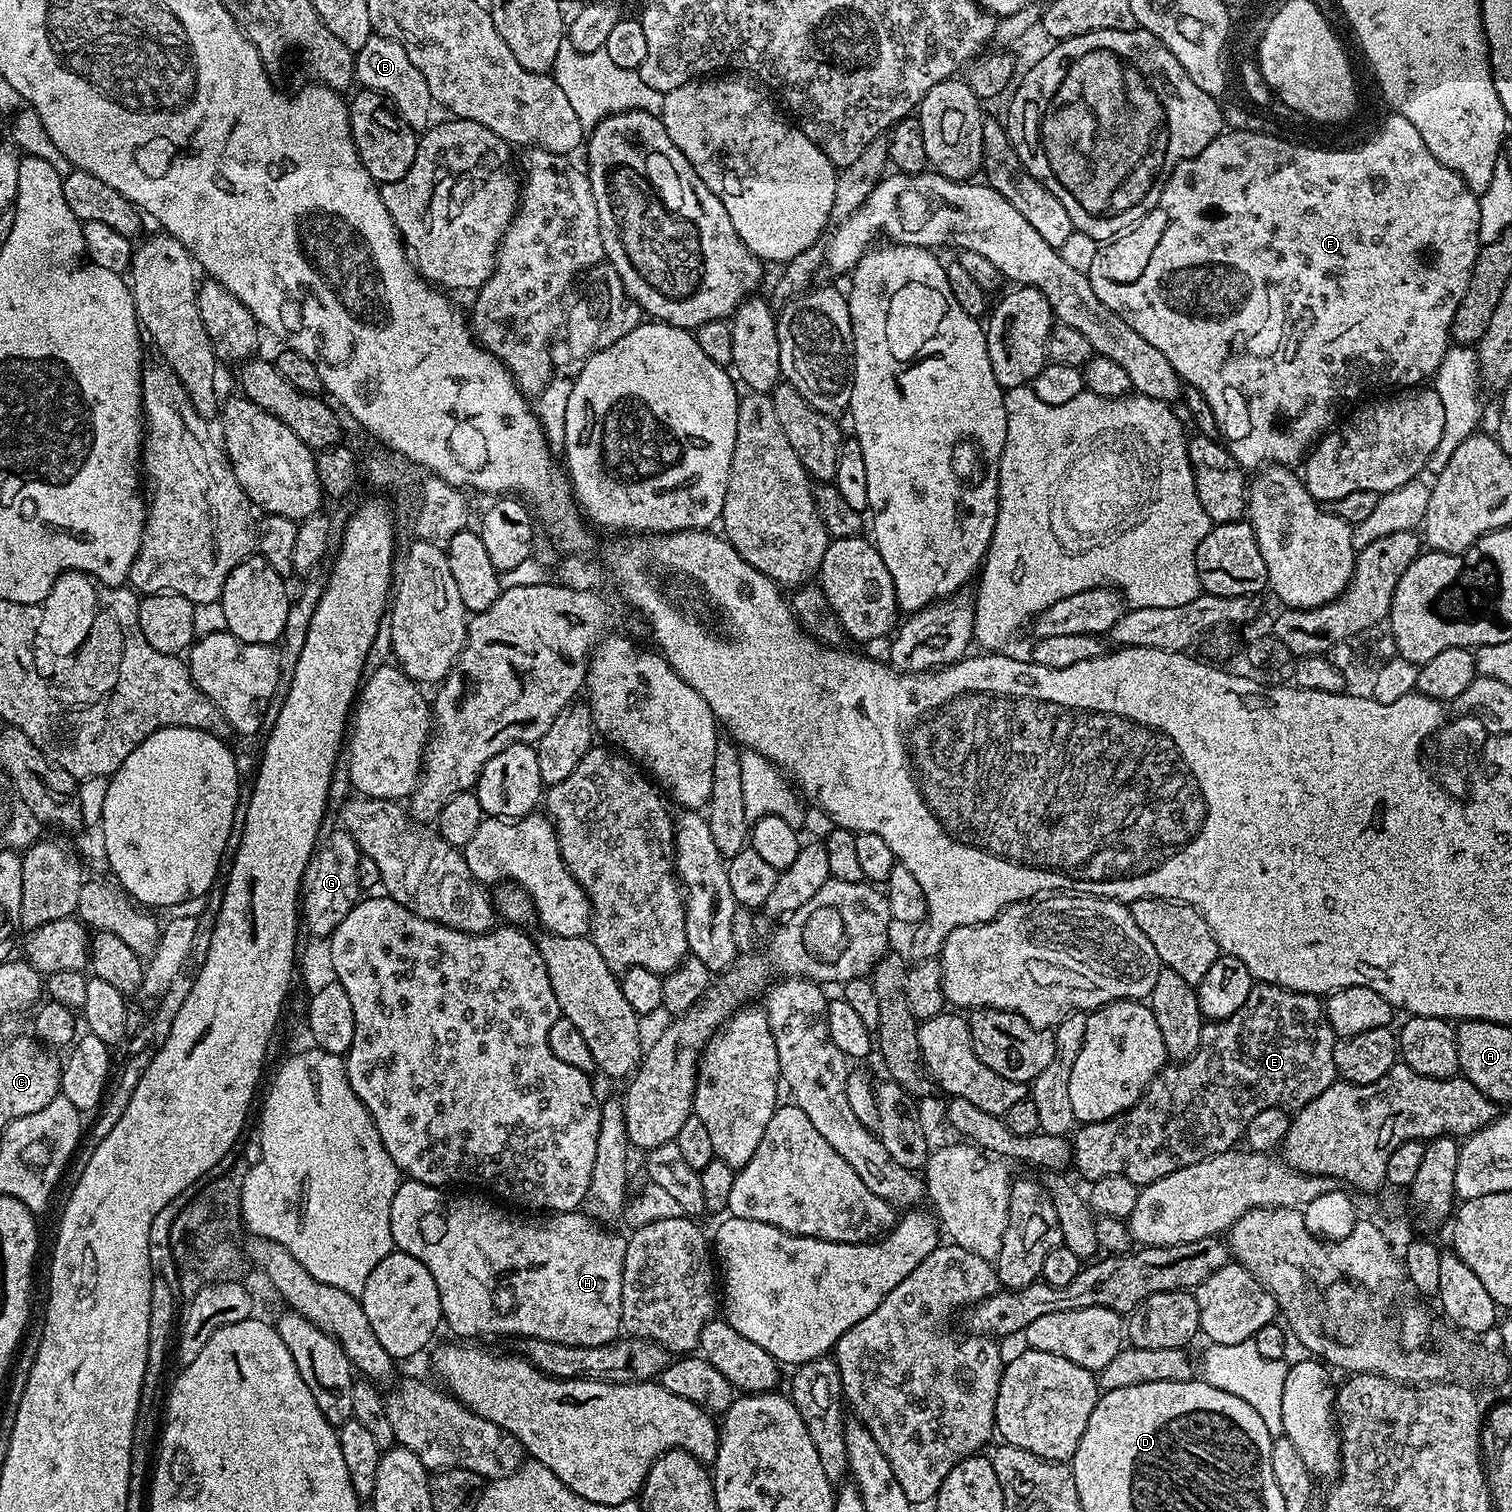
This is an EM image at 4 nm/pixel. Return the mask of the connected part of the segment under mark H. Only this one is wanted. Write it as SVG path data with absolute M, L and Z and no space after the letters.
M405 1179L394 1194L394 1202L390 1206L390 1230L392 1243L399 1251L418 1258L430 1270L434 1278L434 1286L438 1286L440 1299L440 1315L443 1323L456 1338L484 1338L480 1336L533 1336L539 1340L549 1340L569 1346L602 1346L617 1339L622 1332L620 1319L620 1303L622 1302L622 1278L624 1277L624 1245L625 1237L615 1236L607 1232L591 1215L583 1211L554 1212L551 1214L524 1214L528 1216L511 1216L508 1212L500 1212L499 1203L491 1204L488 1200L479 1200L476 1196L451 1196L451 1191L435 1184L423 1184L420 1180Z

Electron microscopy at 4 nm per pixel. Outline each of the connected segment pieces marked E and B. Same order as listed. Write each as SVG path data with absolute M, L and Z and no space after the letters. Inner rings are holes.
M1253 983L1246 1002L1242 1002L1242 1006L1238 1006L1238 1010L1234 1010L1234 1014L1230 1014L1230 1018L1205 1023L1202 1028L1202 1038L1198 1050L1190 1059L1181 1060L1179 1063L1165 1063L1159 1074L1149 1082L1148 1088L1140 1095L1137 1104L1130 1106L1124 1112L1118 1113L1117 1116L1110 1117L1109 1120L1099 1120L1093 1124L1080 1124L1075 1129L1070 1140L1074 1168L1077 1168L1085 1176L1085 1181L1088 1182L1103 1176L1125 1176L1130 1178L1130 1182L1134 1182L1137 1186L1143 1186L1153 1184L1158 1178L1166 1178L1186 1166L1194 1166L1198 1162L1209 1160L1211 1156L1233 1151L1239 1145L1236 1143L1239 1140L1241 1143L1242 1137L1247 1133L1248 1123L1250 1118L1254 1118L1254 1114L1262 1114L1262 1110L1267 1108L1299 1110L1314 1098L1318 1098L1318 1094L1322 1094L1322 1090L1326 1090L1336 1083L1338 1077L1334 1066L1334 1046L1337 1039L1336 1031L1332 1029L1328 1016L1324 1013L1324 1005L1319 995L1311 992L1295 992L1277 984Z
M373 35L354 54L354 80L361 89L369 92L379 92L381 96L390 101L401 120L411 126L413 132L420 134L429 127L433 119L432 108L434 101L430 94L430 86L426 86L426 78L422 78L422 70L410 62L410 54L402 50L396 40L385 36ZM429 119L429 120L428 120Z

